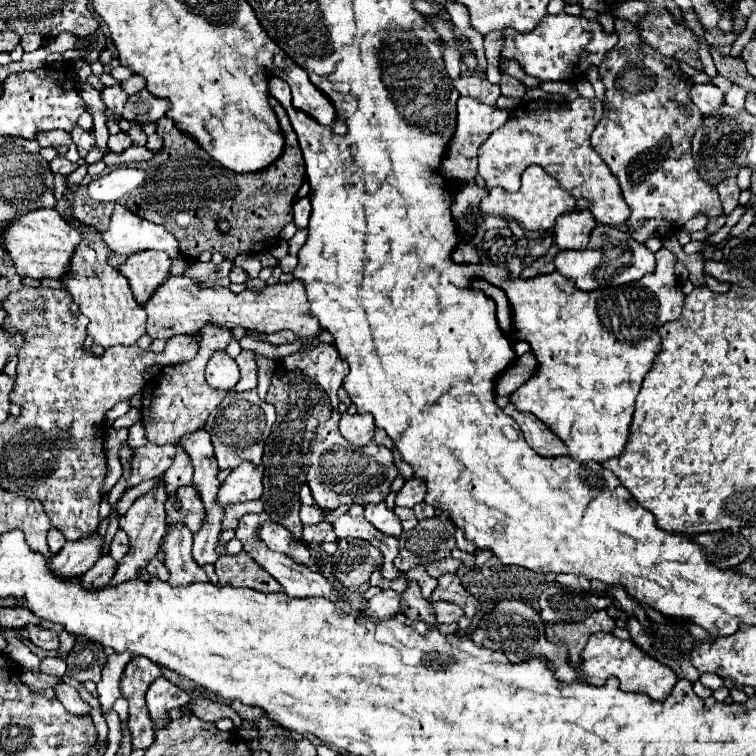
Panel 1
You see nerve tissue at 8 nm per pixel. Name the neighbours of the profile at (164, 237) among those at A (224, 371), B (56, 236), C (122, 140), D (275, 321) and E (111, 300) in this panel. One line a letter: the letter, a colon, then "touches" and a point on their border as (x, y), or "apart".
A: apart
B: apart
C: apart
D: apart
E: touches (105, 242)

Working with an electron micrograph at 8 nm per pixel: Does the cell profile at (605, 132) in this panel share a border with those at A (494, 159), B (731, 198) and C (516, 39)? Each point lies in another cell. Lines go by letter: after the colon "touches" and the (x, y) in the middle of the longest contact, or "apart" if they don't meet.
A: touches (607, 165)
B: touches (720, 199)
C: touches (611, 49)

